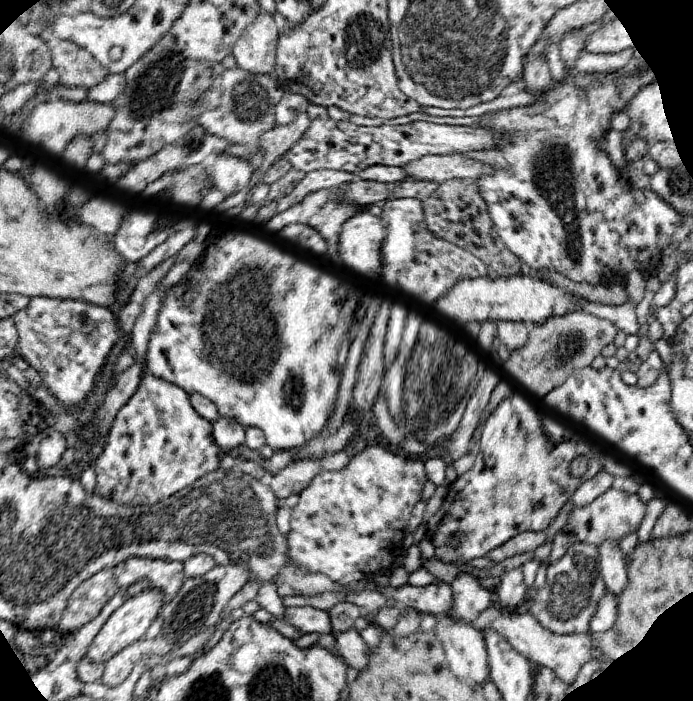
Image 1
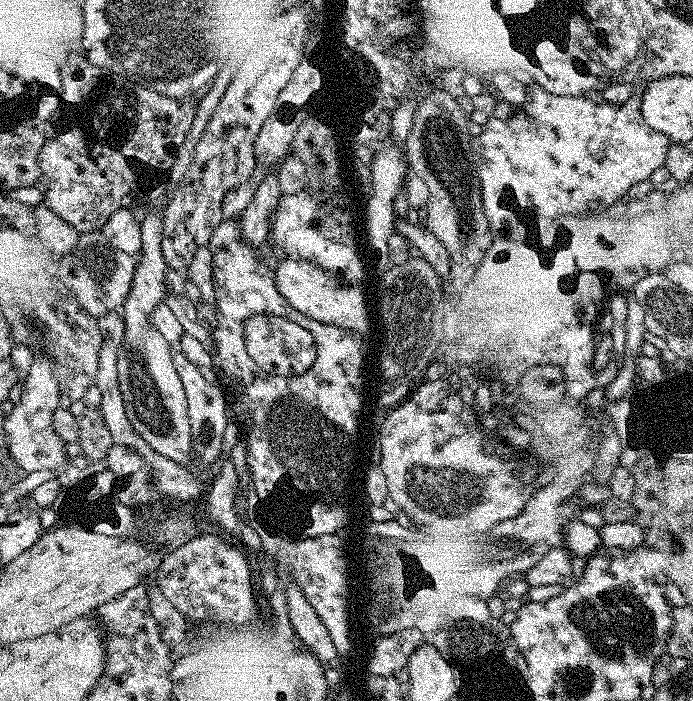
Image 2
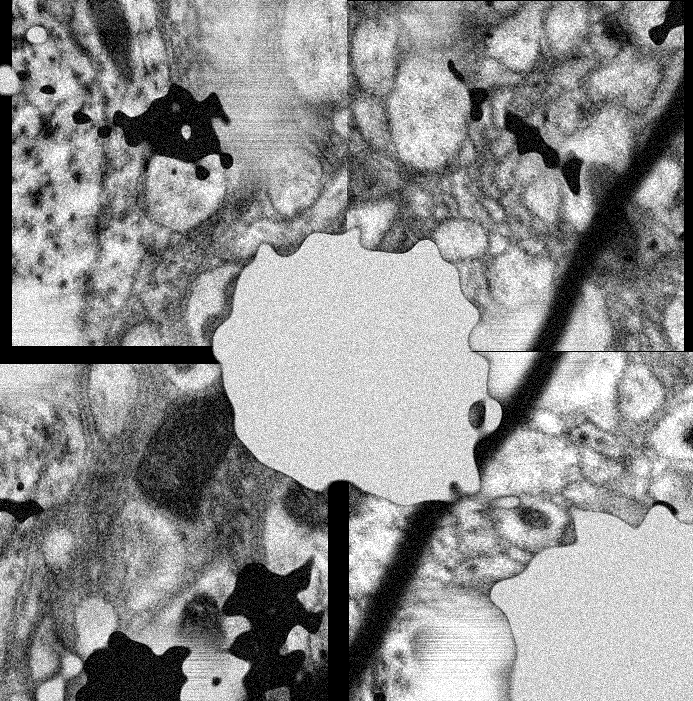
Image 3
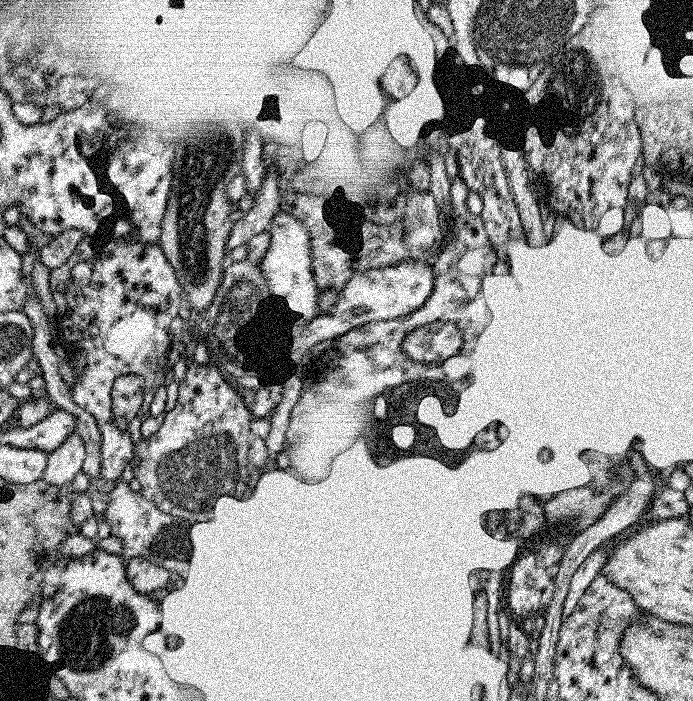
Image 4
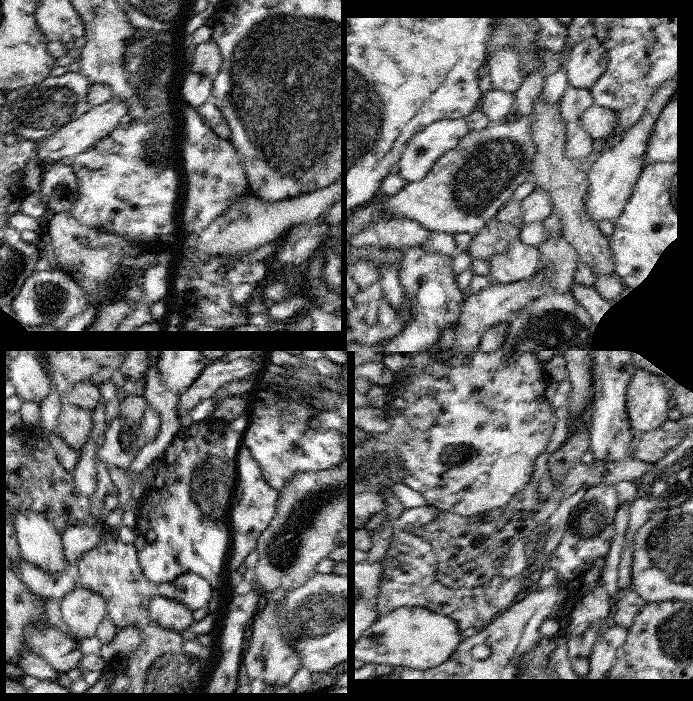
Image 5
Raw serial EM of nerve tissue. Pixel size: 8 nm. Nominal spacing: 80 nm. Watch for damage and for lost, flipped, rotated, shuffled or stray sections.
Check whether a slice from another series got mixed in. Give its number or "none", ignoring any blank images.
3

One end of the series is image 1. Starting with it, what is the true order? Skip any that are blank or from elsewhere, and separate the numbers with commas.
1, 2, 4, 5

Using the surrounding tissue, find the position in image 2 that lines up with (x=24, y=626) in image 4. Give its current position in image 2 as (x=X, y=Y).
(x=692, y=611)

